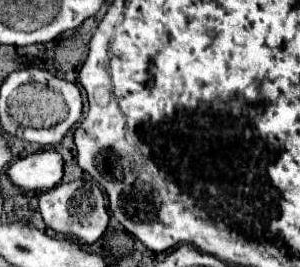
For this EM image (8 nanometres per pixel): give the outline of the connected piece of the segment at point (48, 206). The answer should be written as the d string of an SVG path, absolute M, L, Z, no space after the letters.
M75 180L67 184L57 184L55 188L41 194L39 212L47 228L51 228L55 234L63 234L65 238L75 238L81 244L93 244L95 240L99 240L109 222L105 196L95 180Z

